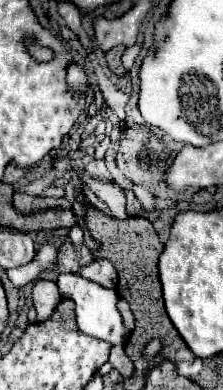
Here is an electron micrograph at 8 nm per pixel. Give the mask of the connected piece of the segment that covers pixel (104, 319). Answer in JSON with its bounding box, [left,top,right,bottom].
[58,274,128,346]

